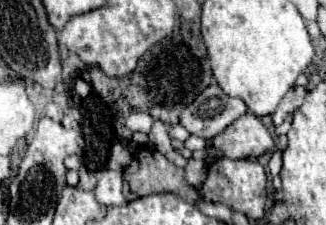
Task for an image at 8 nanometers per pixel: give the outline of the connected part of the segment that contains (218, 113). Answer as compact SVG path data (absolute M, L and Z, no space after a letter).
M218 83L206 87L192 105L188 105L180 115L180 125L192 135L212 139L222 133L232 121L246 113L246 103L242 99L228 97Z

